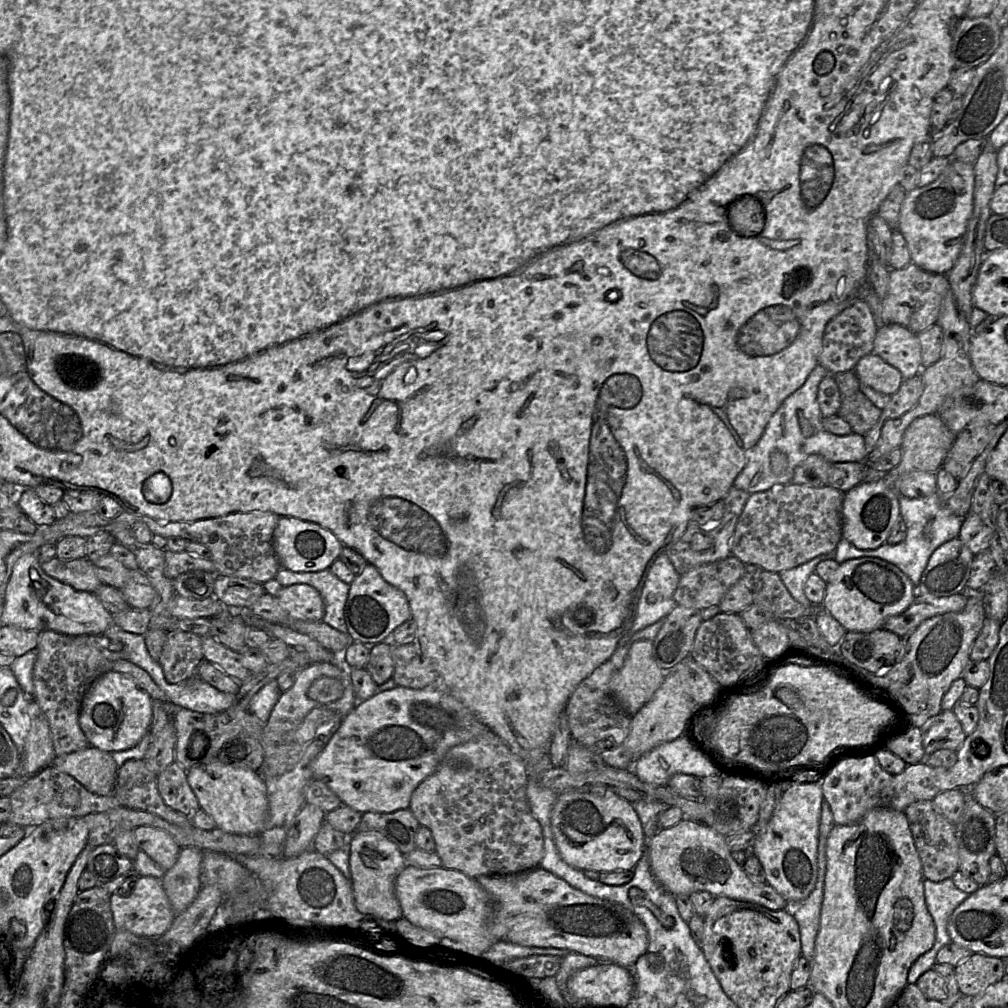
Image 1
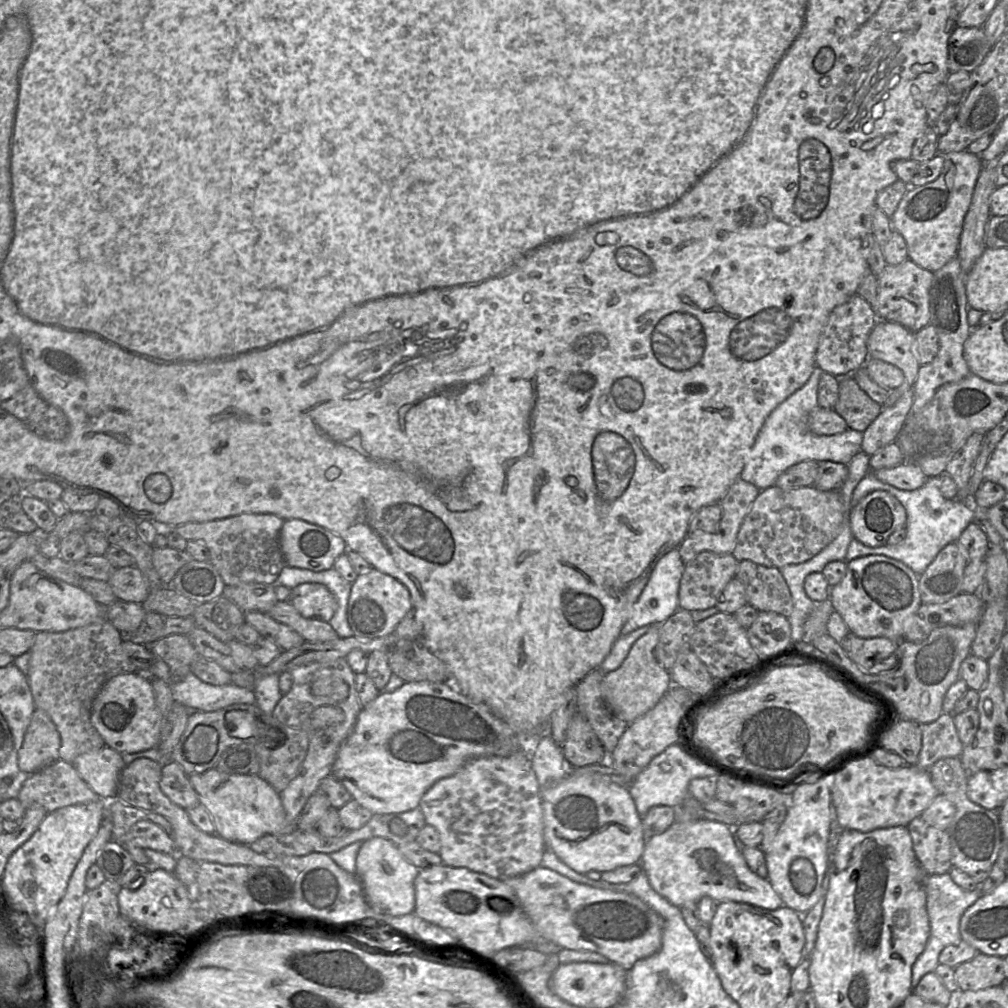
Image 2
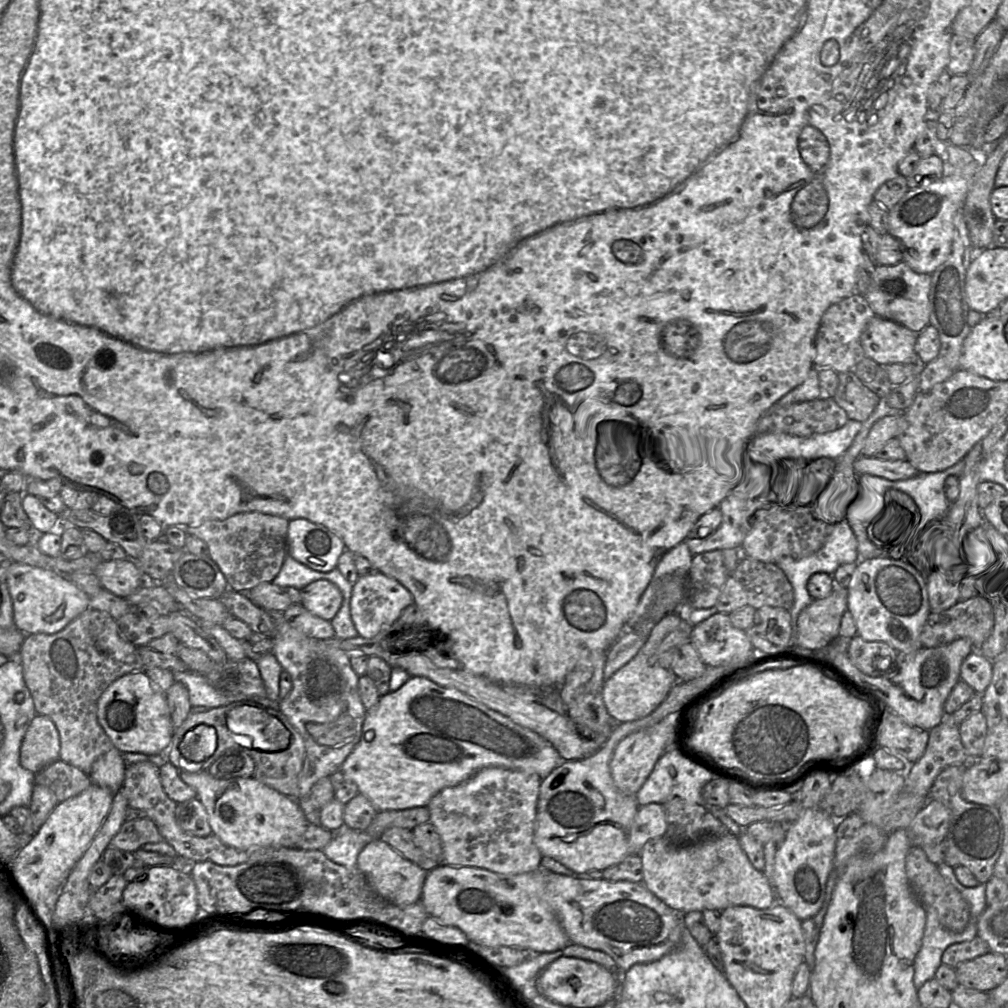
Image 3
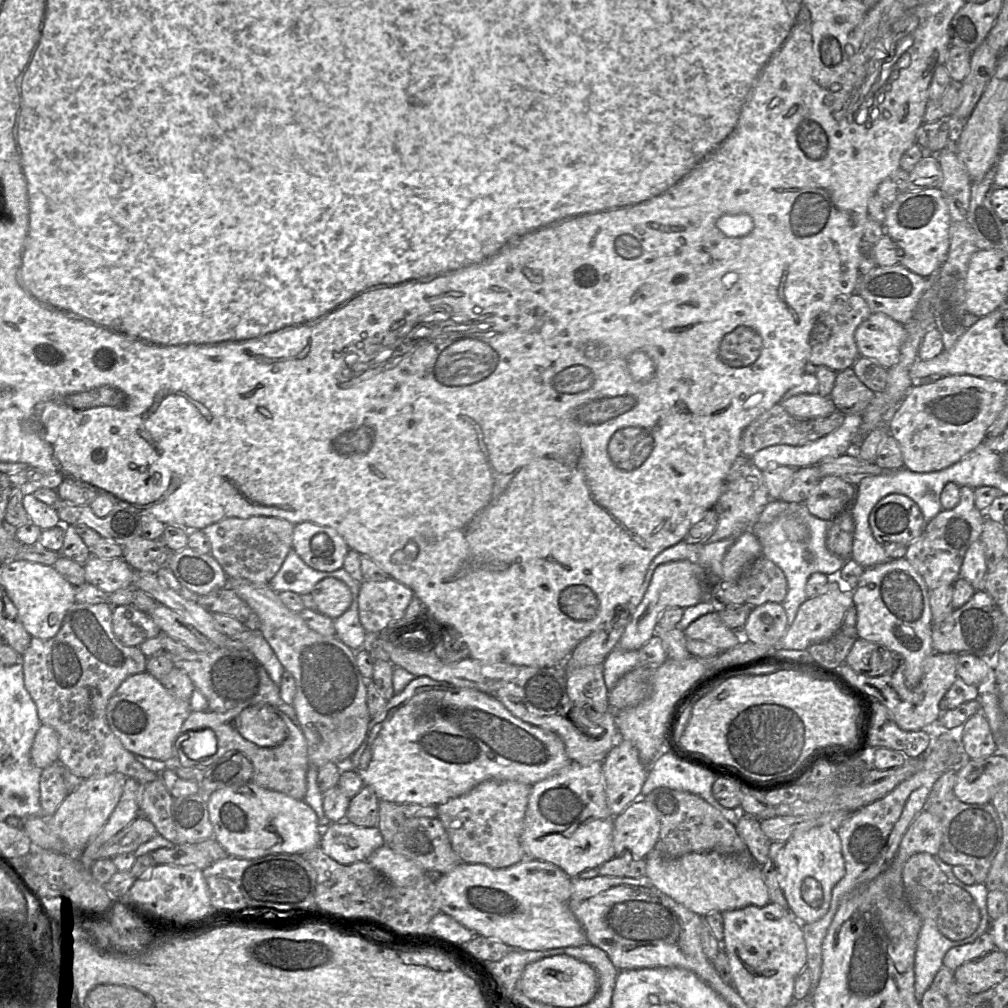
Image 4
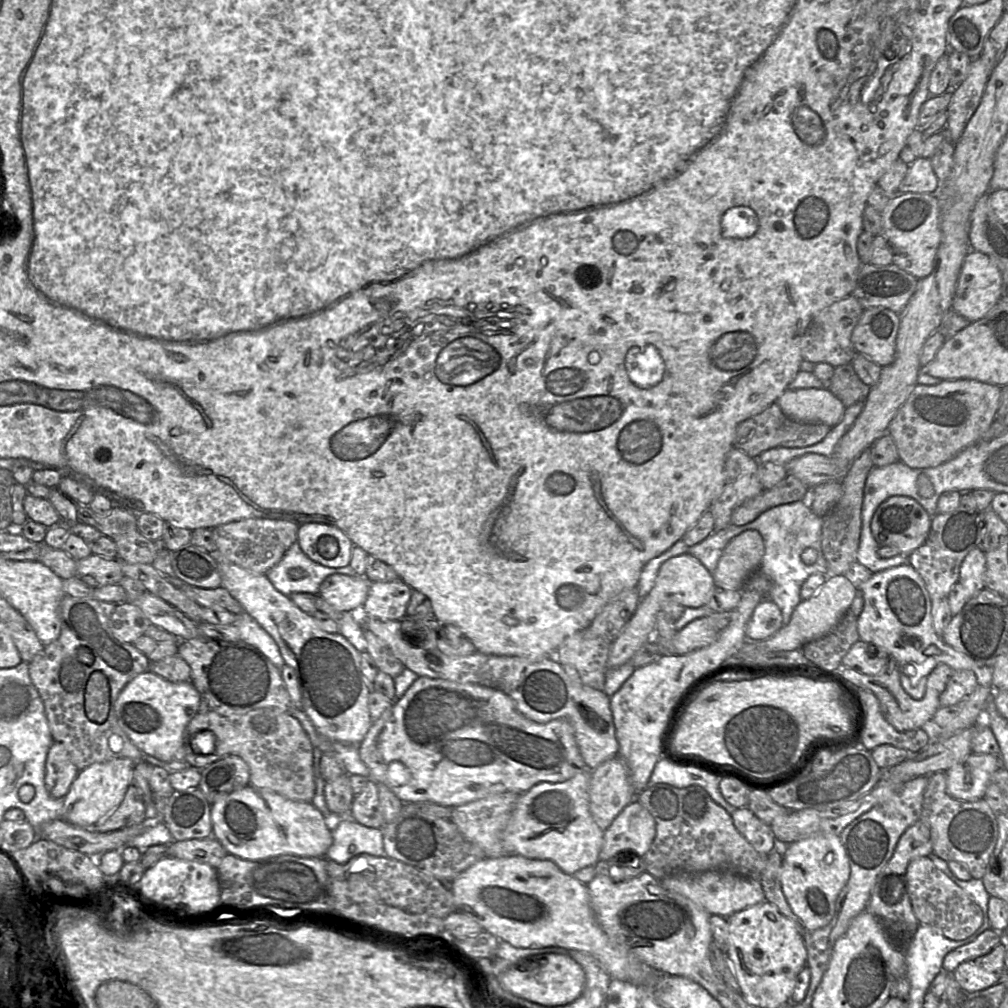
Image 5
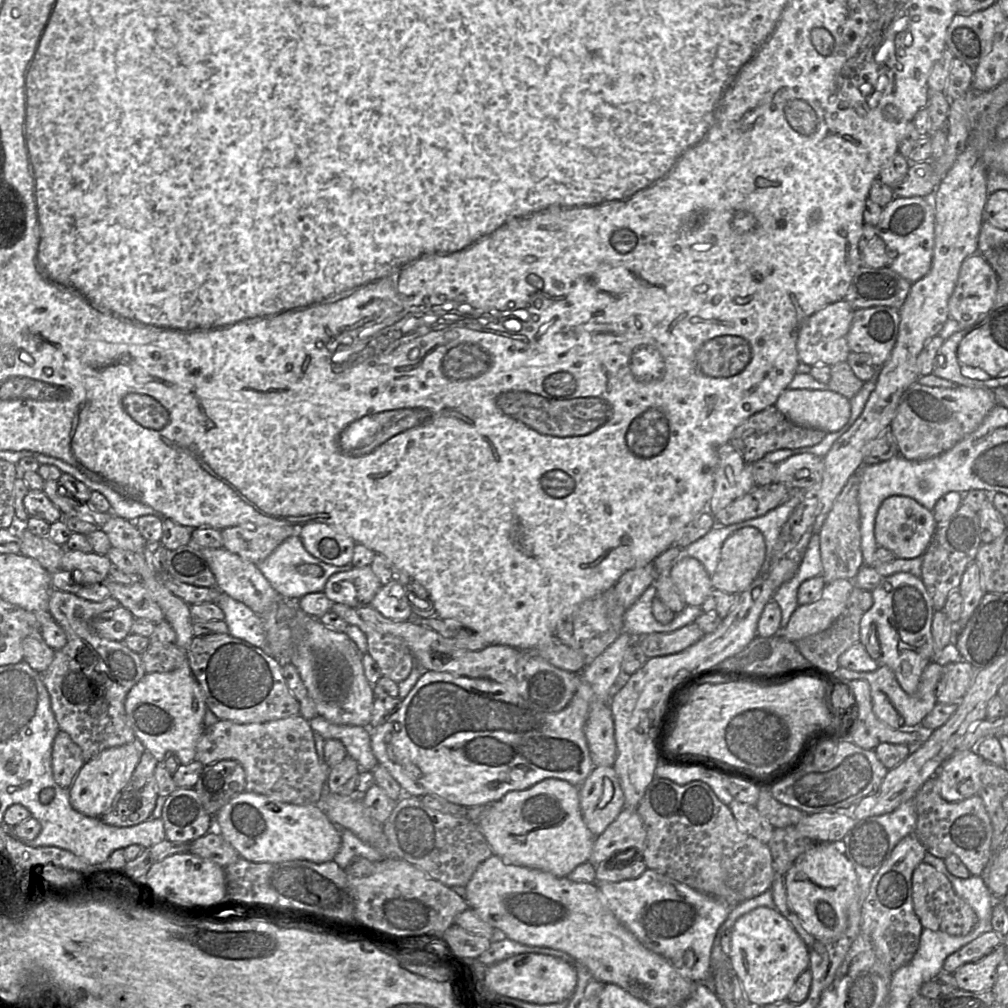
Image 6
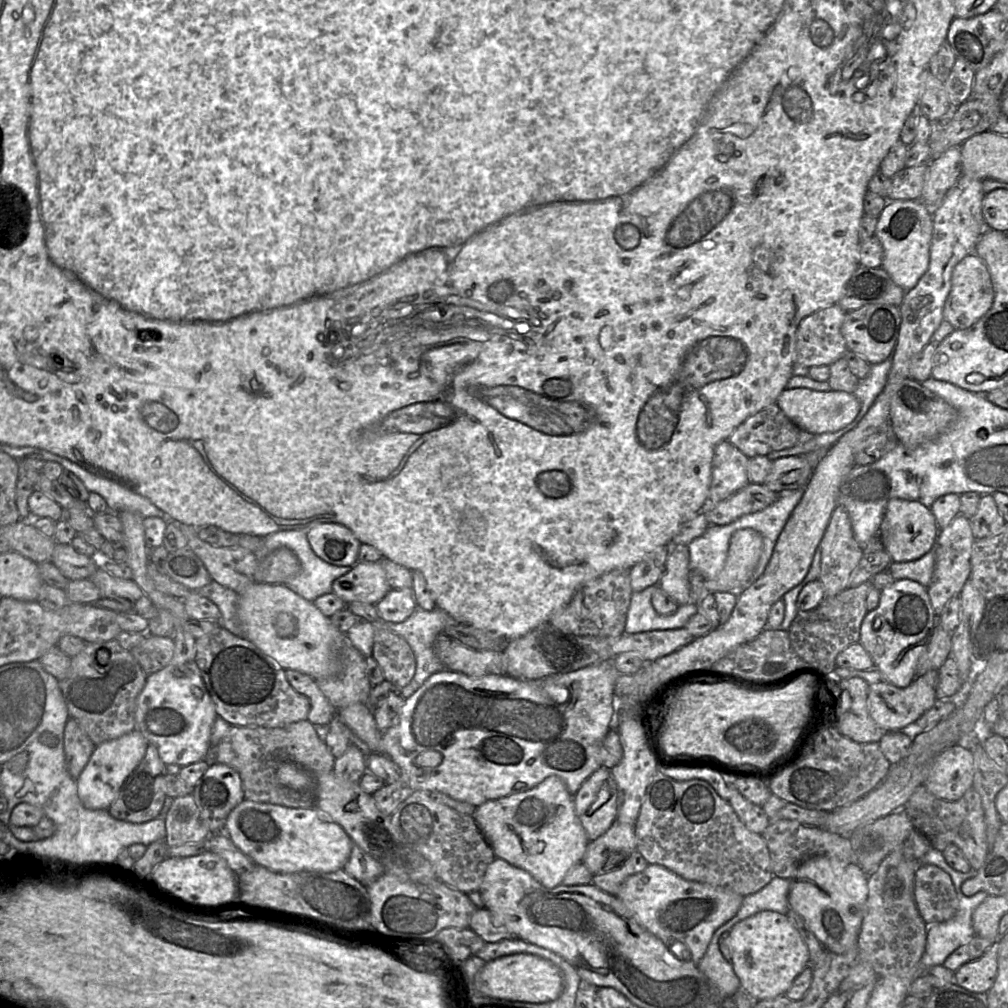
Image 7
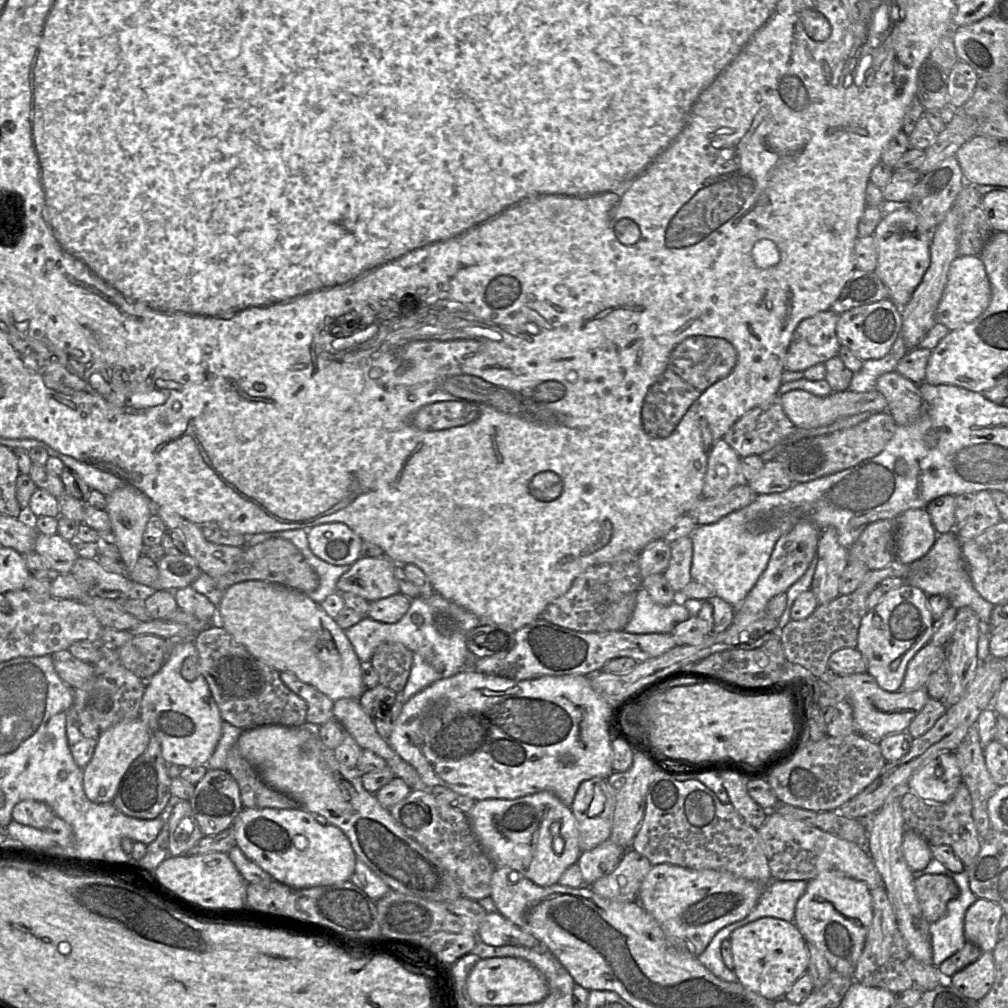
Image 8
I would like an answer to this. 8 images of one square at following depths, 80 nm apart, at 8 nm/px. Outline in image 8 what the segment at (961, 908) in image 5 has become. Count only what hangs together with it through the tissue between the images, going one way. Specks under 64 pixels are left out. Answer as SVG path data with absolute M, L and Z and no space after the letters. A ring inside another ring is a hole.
M924 874L914 879L914 885L924 917L933 923L946 912L947 903L959 895L955 881L943 874Z

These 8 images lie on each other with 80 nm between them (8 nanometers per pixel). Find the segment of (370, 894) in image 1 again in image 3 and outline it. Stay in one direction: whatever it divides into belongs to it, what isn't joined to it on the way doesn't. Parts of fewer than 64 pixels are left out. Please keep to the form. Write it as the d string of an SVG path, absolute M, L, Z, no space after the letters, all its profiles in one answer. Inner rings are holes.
M374 839L361 850L357 858L357 868L378 896L397 906L408 906L420 900L429 872L404 858L381 839Z

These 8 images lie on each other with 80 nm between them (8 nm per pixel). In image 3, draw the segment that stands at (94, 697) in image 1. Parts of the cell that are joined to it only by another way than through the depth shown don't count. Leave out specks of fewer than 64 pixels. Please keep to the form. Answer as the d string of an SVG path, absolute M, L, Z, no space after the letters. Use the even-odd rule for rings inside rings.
M144 671L128 673L106 688L98 700L97 719L114 747L123 754L166 752L175 731L166 693L153 684Z

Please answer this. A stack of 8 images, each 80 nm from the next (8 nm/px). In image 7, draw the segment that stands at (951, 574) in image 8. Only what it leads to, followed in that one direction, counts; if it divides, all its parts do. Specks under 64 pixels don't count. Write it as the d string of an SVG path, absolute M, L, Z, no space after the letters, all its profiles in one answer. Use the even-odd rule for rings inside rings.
M932 548L917 560L892 562L887 571L895 580L910 579L928 588L933 578L935 559L935 549Z

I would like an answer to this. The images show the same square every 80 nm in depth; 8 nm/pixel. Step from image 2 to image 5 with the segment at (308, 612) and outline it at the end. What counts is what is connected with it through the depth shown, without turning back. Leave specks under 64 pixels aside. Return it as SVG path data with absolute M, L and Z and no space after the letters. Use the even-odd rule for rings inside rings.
M332 574L320 584L318 595L337 611L348 612L363 606L370 583L365 576Z

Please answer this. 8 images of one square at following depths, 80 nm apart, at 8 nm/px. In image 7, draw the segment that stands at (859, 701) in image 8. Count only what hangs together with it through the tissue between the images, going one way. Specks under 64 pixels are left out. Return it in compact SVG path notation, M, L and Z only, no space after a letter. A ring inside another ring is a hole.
M836 667L833 676L838 679L859 677L865 680L869 686L868 710L872 719L888 732L914 730L914 723L928 711L936 702L936 689L938 684L938 670L930 670L905 688L899 688L891 684L886 677L876 668L871 670L854 670Z

